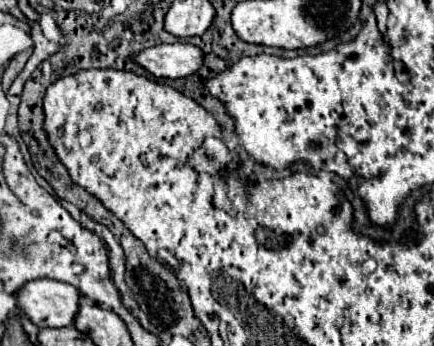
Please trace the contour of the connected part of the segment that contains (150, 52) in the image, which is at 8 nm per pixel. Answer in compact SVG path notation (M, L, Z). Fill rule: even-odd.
M189 43L153 45L135 53L131 61L155 77L181 79L201 67L201 51Z

